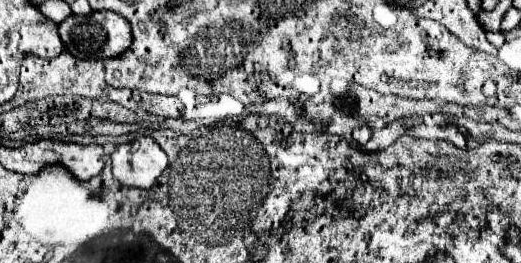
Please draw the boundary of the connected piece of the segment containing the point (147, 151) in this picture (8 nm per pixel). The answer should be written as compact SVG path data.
M141 137L133 143L117 145L113 155L113 177L125 187L151 189L169 165L167 153L151 139Z

